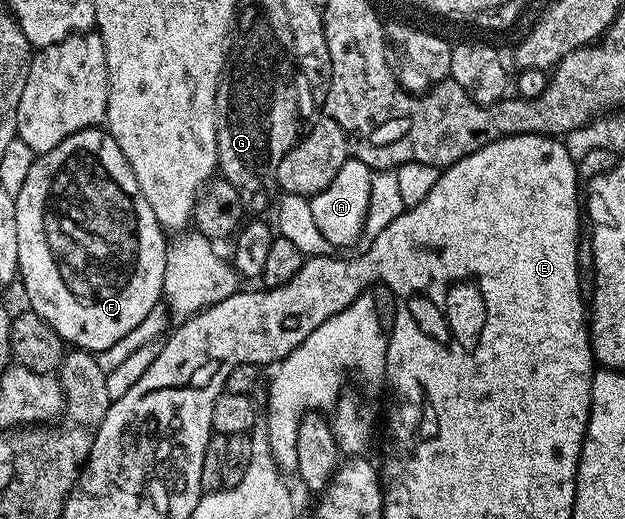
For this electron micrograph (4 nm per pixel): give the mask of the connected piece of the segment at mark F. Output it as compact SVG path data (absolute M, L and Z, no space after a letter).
M90 128L80 130L67 140L63 140L51 152L34 157L31 168L27 172L27 180L23 180L23 188L16 194L17 227L19 228L19 282L25 285L25 298L28 309L34 310L70 347L79 350L98 352L109 348L117 340L123 340L127 332L142 323L147 314L162 301L163 280L165 279L165 251L167 234L162 230L151 204L147 204L147 196L139 188L139 180L135 180L135 172L131 172L131 164L123 156L119 144L109 135L108 129Z

